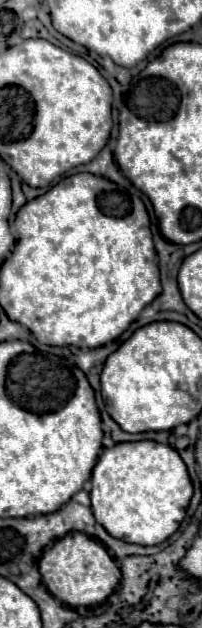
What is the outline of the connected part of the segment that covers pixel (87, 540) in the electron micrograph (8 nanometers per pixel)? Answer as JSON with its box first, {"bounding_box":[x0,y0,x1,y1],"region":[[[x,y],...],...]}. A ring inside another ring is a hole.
{"bounding_box":[39,531,121,607],"region":[[[79,531],[67,533],[55,541],[51,549],[45,549],[39,561],[39,573],[49,593],[69,607],[91,607],[103,603],[115,591],[121,579],[121,571],[107,553],[105,545]]]}

